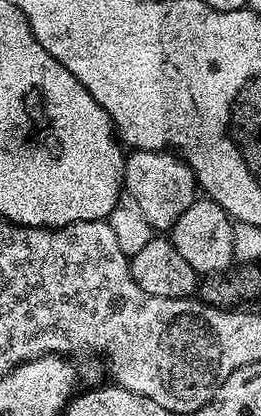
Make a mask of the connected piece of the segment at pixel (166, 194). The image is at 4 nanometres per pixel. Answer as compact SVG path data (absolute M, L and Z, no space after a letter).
M132 150L123 164L123 186L129 198L137 201L145 221L149 221L155 233L170 232L177 217L181 217L181 213L185 213L197 198L197 184L191 166L170 150Z

